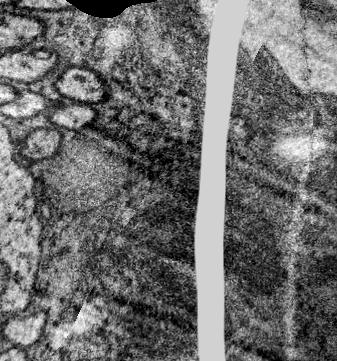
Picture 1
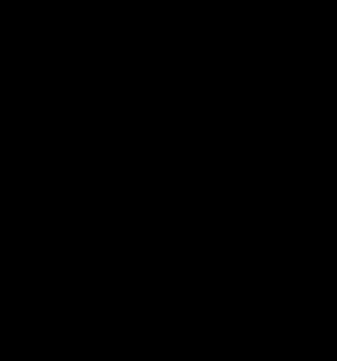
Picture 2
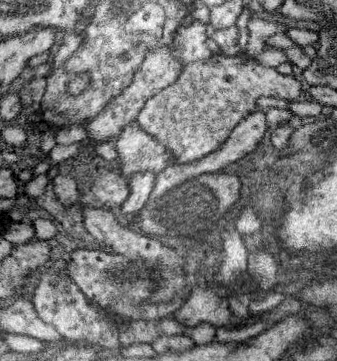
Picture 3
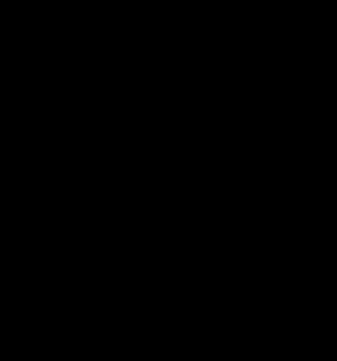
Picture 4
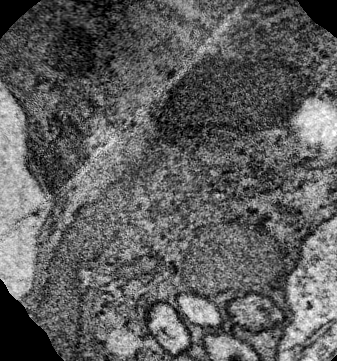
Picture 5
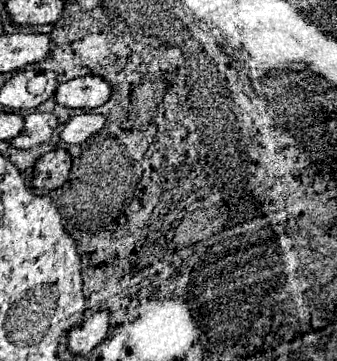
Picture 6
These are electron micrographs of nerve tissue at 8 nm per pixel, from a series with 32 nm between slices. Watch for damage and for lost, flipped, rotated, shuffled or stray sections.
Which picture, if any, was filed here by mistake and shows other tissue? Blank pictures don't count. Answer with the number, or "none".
3

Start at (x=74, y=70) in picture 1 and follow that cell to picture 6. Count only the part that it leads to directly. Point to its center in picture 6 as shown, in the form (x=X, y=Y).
(x=90, y=91)

